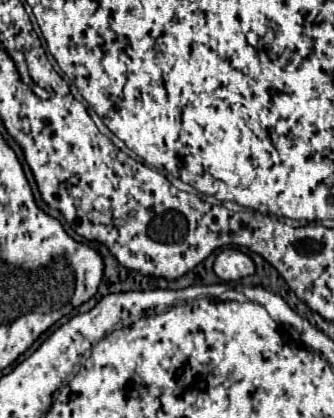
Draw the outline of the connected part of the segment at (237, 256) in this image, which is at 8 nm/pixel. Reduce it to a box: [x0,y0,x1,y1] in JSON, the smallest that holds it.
[213,248,255,282]

